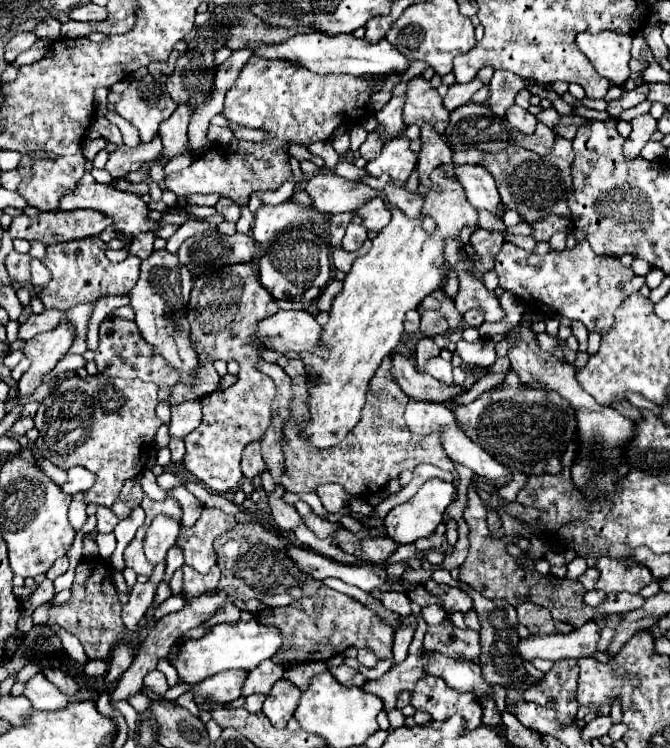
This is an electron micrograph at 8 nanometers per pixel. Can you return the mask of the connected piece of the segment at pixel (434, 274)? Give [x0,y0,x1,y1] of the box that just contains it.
[301,168,479,448]

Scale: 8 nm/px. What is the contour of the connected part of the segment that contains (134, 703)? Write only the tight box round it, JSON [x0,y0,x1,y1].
[128,692,151,713]

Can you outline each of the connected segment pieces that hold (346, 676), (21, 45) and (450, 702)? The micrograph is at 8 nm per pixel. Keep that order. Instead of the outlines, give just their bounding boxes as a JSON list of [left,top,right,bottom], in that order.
[[329,664,367,686],[5,32,39,64],[411,676,481,730]]

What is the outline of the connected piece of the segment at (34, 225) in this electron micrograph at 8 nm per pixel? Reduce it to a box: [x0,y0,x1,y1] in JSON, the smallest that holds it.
[5,210,111,246]

